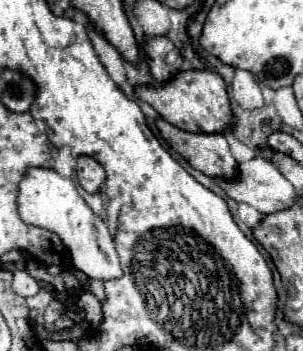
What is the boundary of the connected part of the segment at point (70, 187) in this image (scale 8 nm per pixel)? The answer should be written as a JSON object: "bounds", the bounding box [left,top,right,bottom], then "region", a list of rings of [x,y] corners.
{"bounds":[18,168,122,280],"region":[[[30,168],[20,182],[18,208],[24,222],[56,232],[70,250],[74,268],[82,270],[88,278],[112,280],[122,276],[120,260],[114,250],[114,238],[106,224],[86,206],[70,178],[60,176],[50,168]]]}

